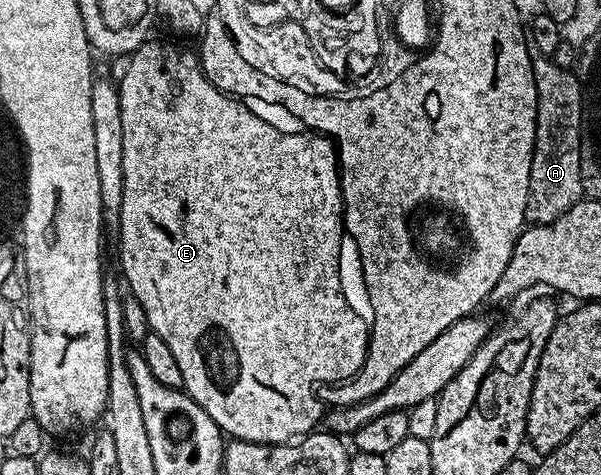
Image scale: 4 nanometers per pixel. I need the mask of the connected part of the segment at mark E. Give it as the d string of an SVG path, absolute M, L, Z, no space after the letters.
M146 40L138 50L134 50L128 59L129 67L125 70L125 75L119 78L119 89L121 92L121 107L123 108L123 204L121 205L121 232L119 241L121 241L121 270L125 273L125 278L129 281L128 293L135 300L139 300L139 304L143 304L143 308L147 312L147 320L152 333L158 334L163 340L163 344L167 344L167 348L171 348L171 356L175 356L175 361L179 363L179 372L183 372L183 389L189 397L195 400L195 404L199 404L199 408L203 408L203 412L207 412L207 416L211 416L211 420L215 420L215 424L221 429L222 435L228 436L230 439L239 442L258 442L259 444L267 444L268 446L280 446L282 442L292 442L312 431L316 422L320 423L323 418L322 399L319 394L313 391L313 382L329 382L325 384L340 384L345 382L351 376L355 376L355 372L359 372L359 368L363 364L363 360L367 356L367 348L369 347L369 322L361 314L356 314L349 307L349 302L345 299L345 294L341 291L341 238L343 239L343 207L341 204L341 175L337 162L331 160L313 160L313 166L305 166L305 162L301 162L299 158L299 150L301 148L301 132L289 130L280 130L277 126L272 126L269 122L264 122L257 114L252 114L248 110L244 101L238 100L228 94L224 94L207 80L207 76L201 70L201 60L196 53L193 54L189 50L180 50L177 46L172 46L169 42L153 42L154 40Z

